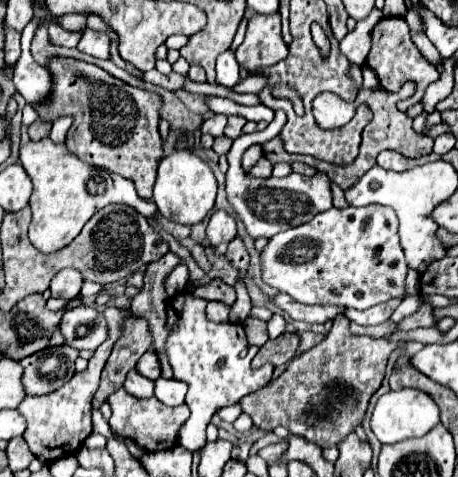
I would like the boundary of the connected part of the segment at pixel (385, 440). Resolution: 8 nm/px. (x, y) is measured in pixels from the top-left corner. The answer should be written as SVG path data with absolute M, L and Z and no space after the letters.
M406 388L406 390L396 390L396 392L390 390L388 394L378 398L376 408L372 412L372 418L370 418L370 428L382 444L392 444L392 442L400 442L406 438L424 436L438 422L440 422L440 410L438 410L436 402L420 390Z

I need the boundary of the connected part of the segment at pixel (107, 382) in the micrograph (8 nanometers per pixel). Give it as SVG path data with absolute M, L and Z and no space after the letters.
M126 320L122 338L114 344L114 350L102 370L102 382L100 388L94 394L92 408L100 408L102 402L122 388L126 374L138 364L140 356L152 346L152 336L146 320Z

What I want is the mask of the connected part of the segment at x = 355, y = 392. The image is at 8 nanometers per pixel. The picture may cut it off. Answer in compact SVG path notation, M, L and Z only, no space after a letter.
M338 316L332 324L332 330L326 334L326 338L318 346L314 346L308 352L294 358L288 364L288 368L276 380L272 380L268 386L264 386L258 392L252 392L250 396L244 396L240 400L242 410L252 418L256 428L270 432L276 426L286 426L290 430L290 434L302 436L322 448L338 444L342 438L346 438L350 432L354 432L354 428L364 418L370 396L380 388L380 384L384 380L388 356L396 350L398 342L358 340L358 336L354 336L348 330L348 324L350 322L344 316Z

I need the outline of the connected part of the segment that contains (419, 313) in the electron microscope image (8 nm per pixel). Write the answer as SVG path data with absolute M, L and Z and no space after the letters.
M420 306L412 316L404 318L396 330L414 330L420 326L434 326L434 318L432 318L432 308L430 306Z

